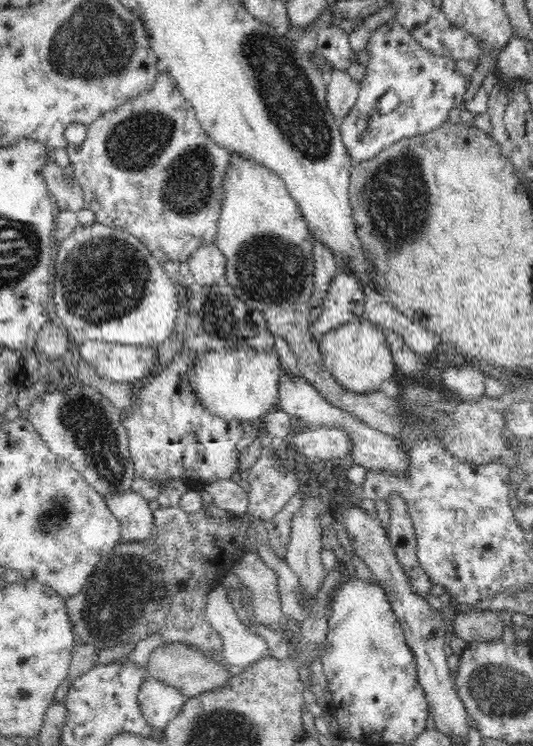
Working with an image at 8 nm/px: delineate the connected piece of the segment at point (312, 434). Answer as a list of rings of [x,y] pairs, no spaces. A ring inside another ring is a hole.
[[[335,426],[311,427],[307,432],[292,433],[294,446],[304,459],[317,458],[317,462],[342,458],[351,454],[352,443],[343,428]]]

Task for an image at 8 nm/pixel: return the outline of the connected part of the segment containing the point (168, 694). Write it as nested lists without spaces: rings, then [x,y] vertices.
[[[148,678],[139,688],[138,704],[142,716],[153,728],[165,728],[188,700],[177,688],[155,678]]]

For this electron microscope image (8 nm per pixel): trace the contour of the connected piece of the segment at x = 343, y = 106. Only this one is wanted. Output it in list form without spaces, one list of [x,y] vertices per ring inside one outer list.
[[[333,70],[332,82],[330,82],[326,97],[327,107],[330,109],[331,115],[338,121],[346,118],[348,112],[358,98],[360,92],[360,84],[354,81],[348,70]]]

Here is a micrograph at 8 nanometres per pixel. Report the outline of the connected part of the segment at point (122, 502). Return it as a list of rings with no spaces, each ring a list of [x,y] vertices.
[[[140,493],[106,494],[104,501],[122,526],[122,540],[145,543],[154,536],[154,512]]]

